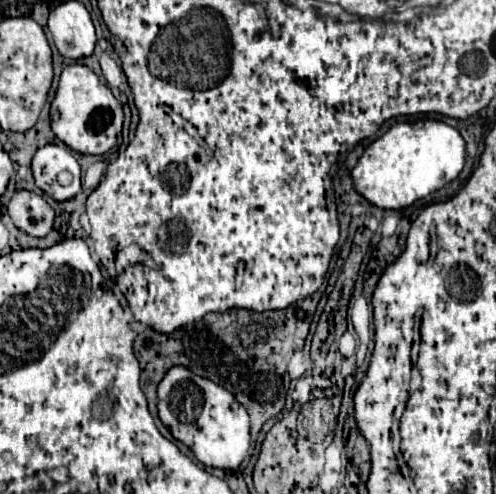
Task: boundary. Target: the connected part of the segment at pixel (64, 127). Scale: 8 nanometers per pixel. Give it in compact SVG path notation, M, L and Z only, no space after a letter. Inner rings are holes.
M70 64L62 70L60 84L56 90L56 96L50 104L50 120L52 120L52 131L66 146L70 146L78 154L104 154L117 145L119 132L122 132L122 120L124 110L122 104L114 98L110 88L100 82L100 78L84 64Z

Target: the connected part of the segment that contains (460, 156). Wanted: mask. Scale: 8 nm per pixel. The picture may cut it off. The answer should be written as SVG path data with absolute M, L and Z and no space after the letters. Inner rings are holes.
M418 120L414 124L398 122L384 136L374 140L364 150L358 164L352 168L352 180L354 180L356 192L364 196L370 204L382 210L402 210L402 208L412 206L416 200L440 190L448 182L452 182L462 172L464 158L466 158L464 140L456 128L438 120Z

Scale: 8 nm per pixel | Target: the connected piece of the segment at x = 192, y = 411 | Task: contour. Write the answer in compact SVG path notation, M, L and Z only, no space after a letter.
M172 366L166 376L162 378L162 382L158 384L158 416L162 420L164 426L168 426L168 430L172 434L184 436L184 444L190 446L190 450L194 452L194 456L204 464L204 466L212 466L212 468L238 468L240 462L244 460L248 448L250 448L250 422L248 422L248 412L246 408L236 402L236 398L222 386L214 384L208 378L202 378L198 374L194 374L192 370L184 368L184 366Z

